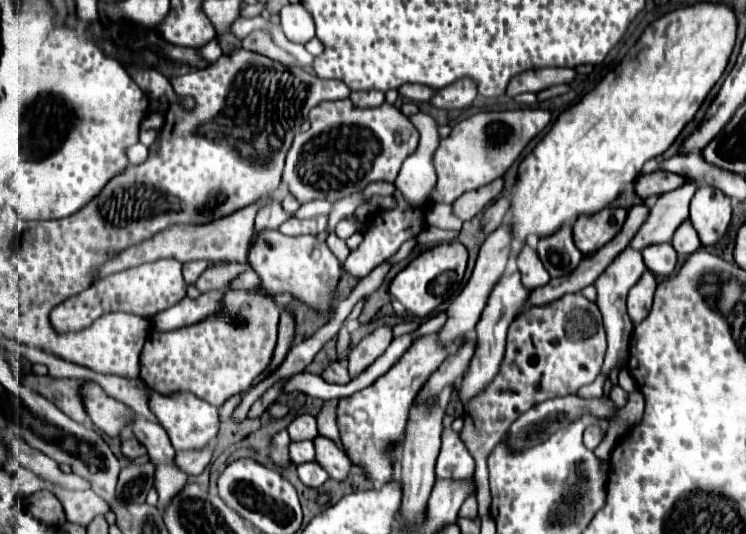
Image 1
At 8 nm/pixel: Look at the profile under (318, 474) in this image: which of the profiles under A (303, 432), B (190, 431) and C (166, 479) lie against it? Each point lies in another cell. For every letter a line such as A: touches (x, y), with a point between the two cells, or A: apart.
A: apart
B: apart
C: apart

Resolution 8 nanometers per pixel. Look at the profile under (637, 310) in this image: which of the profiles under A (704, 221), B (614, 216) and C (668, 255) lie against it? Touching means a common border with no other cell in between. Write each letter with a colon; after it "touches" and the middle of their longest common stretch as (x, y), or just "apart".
A: apart
B: apart
C: touches (652, 271)

